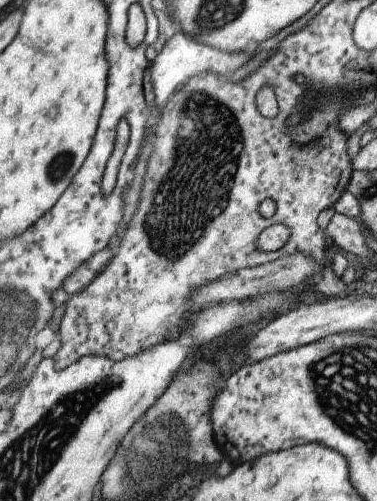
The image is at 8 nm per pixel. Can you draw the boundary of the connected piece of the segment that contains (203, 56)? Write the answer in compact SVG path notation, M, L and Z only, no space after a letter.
M183 30L177 32L173 37L170 37L169 41L166 41L164 48L150 62L150 83L152 84L152 88L154 88L156 105L162 109L167 100L176 92L178 85L199 74L213 72L214 74L231 75L238 67L251 59L254 51L241 51L238 53L221 51L220 49L199 43Z

